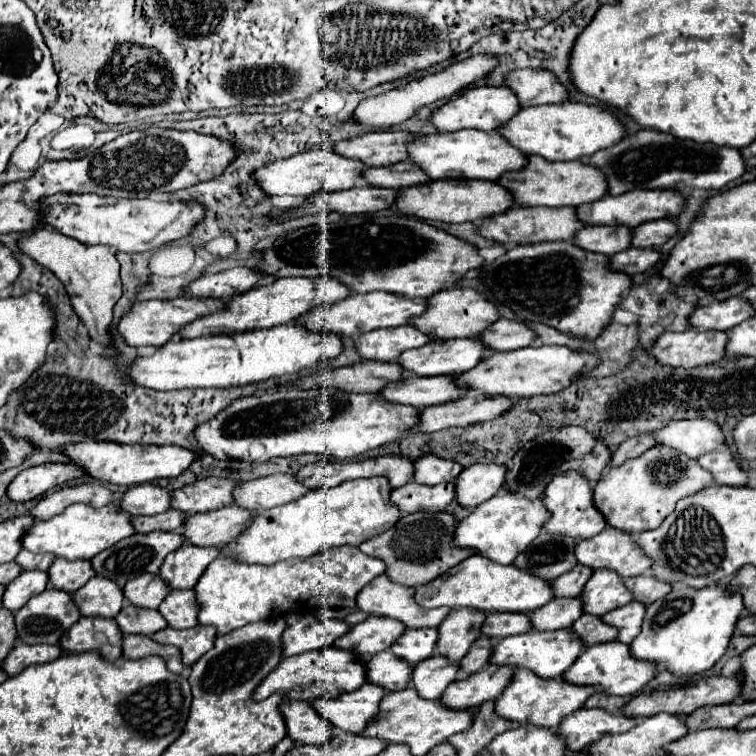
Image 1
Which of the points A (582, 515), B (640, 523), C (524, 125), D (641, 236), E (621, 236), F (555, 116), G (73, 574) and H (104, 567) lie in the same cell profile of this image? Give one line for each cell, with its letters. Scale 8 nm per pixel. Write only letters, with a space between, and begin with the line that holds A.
A
B
C F
D
E
G
H

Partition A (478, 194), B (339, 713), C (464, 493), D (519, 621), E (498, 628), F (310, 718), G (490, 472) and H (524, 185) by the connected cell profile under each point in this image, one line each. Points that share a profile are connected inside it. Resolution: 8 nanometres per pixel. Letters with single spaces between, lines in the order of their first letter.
A
B
C G
D E
F
H

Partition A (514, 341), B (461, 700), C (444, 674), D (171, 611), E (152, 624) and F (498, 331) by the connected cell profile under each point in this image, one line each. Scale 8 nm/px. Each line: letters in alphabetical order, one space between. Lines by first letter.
A F
B
C
D
E

